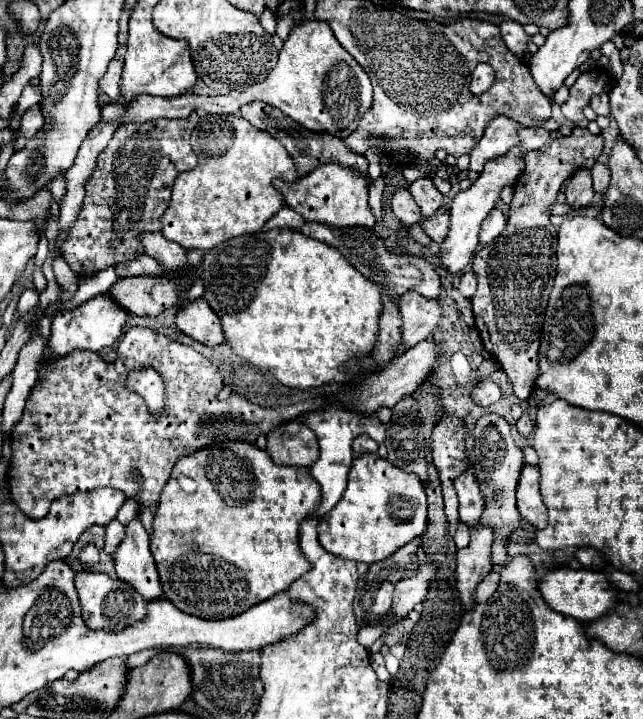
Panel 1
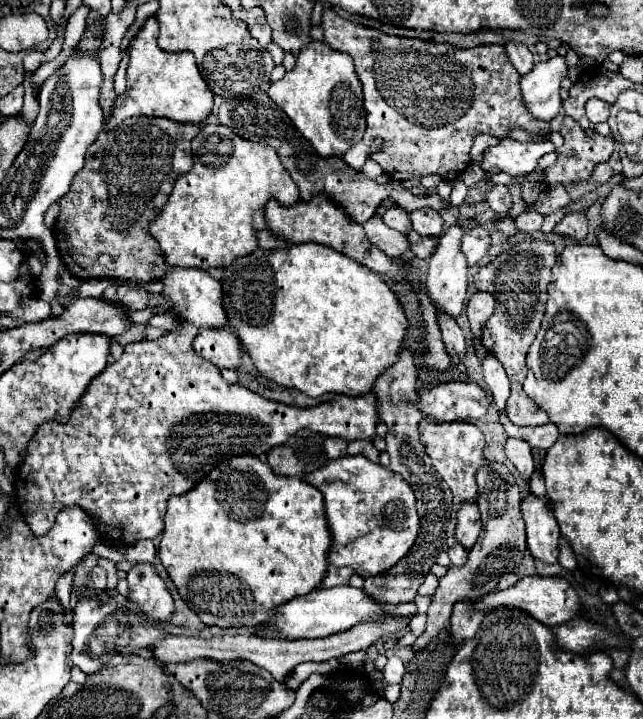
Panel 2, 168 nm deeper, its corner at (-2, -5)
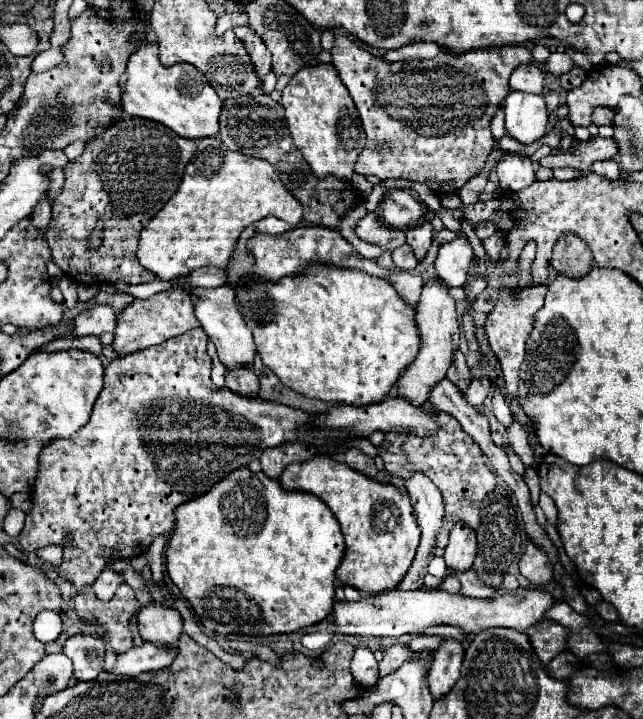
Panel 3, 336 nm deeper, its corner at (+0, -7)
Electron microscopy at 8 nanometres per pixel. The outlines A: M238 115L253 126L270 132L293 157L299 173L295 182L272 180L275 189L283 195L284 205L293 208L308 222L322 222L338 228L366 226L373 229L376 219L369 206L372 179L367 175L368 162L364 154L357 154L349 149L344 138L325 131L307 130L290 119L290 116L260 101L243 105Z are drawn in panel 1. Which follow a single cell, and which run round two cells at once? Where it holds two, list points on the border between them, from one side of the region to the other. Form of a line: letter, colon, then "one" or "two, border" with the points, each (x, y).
A: two, border (366, 174), (355, 167), (348, 167), (338, 161), (326, 160), (299, 177)

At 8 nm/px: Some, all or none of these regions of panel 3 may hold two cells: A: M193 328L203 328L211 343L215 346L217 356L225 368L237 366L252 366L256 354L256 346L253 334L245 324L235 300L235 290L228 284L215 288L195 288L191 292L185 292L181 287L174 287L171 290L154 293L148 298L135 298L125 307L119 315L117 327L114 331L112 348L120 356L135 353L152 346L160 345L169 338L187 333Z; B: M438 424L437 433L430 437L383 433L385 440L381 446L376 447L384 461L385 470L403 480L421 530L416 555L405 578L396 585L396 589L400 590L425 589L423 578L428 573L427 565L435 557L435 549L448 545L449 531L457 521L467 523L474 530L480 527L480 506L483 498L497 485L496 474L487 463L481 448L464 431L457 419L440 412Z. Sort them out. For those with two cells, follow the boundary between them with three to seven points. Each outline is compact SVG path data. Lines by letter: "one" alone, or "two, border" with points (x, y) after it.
A: two, border (190, 292), (189, 298), (193, 313), (200, 327)
B: two, border (402, 479), (418, 470), (440, 491), (444, 503), (444, 517), (436, 536), (437, 546)

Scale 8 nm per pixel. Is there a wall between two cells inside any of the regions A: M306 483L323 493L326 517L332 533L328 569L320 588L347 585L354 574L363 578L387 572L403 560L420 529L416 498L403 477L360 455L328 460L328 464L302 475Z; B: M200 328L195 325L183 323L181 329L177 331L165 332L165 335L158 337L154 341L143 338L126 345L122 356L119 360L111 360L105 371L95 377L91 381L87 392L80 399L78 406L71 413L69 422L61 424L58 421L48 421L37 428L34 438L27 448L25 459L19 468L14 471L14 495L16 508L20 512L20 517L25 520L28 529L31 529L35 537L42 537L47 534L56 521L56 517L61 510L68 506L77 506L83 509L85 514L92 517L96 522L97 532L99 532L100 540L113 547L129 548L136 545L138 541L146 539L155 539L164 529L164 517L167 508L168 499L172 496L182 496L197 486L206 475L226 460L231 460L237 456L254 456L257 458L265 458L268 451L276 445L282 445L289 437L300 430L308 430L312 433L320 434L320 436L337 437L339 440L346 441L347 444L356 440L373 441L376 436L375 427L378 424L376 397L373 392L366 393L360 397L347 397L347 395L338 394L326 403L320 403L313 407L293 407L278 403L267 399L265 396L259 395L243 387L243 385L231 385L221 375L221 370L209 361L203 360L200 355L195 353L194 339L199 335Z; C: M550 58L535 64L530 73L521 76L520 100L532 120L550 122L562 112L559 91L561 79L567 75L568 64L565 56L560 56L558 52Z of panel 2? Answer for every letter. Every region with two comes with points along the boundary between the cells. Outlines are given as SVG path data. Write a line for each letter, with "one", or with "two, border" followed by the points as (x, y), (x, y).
A: two, border (328, 564), (348, 567), (354, 573)
B: one
C: one

